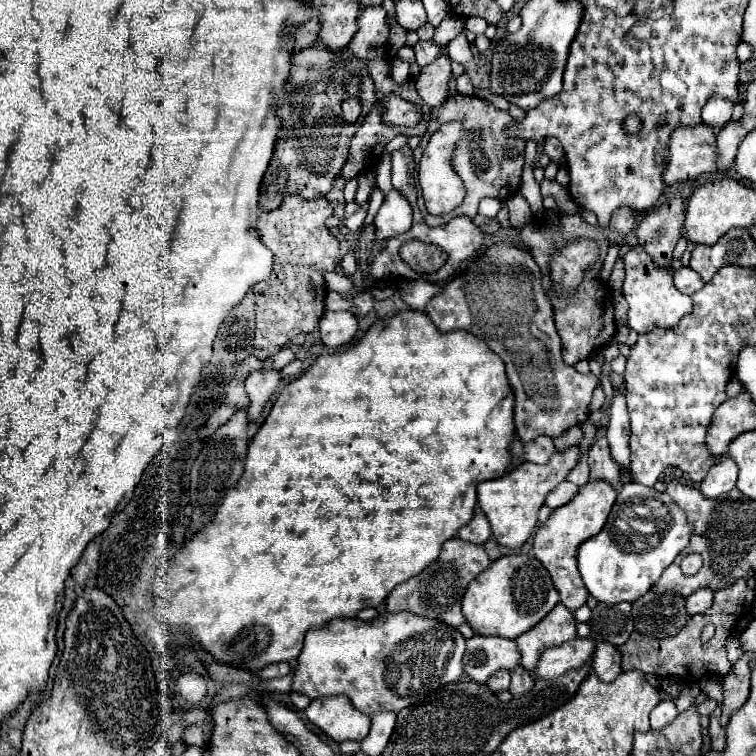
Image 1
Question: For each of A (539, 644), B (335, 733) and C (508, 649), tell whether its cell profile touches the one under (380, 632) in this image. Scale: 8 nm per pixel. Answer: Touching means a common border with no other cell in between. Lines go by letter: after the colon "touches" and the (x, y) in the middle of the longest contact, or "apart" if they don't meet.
A: apart
B: touches (348, 698)
C: touches (463, 656)

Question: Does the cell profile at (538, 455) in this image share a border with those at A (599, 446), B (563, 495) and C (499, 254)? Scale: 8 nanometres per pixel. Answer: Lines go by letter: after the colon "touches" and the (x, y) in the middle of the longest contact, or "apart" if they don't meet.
A: apart
B: apart
C: touches (539, 436)

